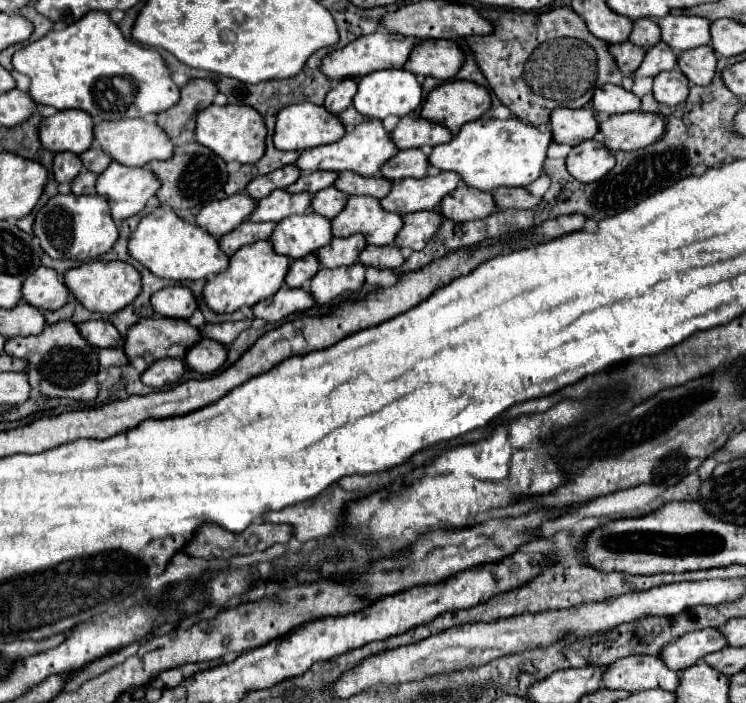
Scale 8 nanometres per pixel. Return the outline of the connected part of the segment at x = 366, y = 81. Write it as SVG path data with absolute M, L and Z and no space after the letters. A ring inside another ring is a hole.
M377 70L357 80L357 94L353 106L359 114L367 118L387 118L387 116L407 116L421 104L421 84L419 80L405 70Z

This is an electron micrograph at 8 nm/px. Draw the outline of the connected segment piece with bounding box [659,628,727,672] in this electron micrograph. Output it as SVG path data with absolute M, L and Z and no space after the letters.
M705 628L705 630L687 632L685 636L681 636L677 640L671 640L669 644L665 644L661 648L659 658L665 662L667 668L681 672L681 670L693 666L705 654L717 652L725 646L727 646L725 638L721 636L719 630Z

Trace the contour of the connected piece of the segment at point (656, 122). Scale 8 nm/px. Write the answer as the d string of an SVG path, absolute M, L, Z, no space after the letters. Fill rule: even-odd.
M635 112L635 114L617 114L609 116L599 122L599 134L603 134L603 144L609 152L619 152L619 150L637 150L653 144L659 140L661 132L665 132L665 118L657 114L645 114L645 112Z

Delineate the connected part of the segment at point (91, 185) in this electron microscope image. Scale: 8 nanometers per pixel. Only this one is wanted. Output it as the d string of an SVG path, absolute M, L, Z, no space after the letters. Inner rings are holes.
M79 172L71 184L71 194L95 194L95 182L97 176L93 176L93 172Z

